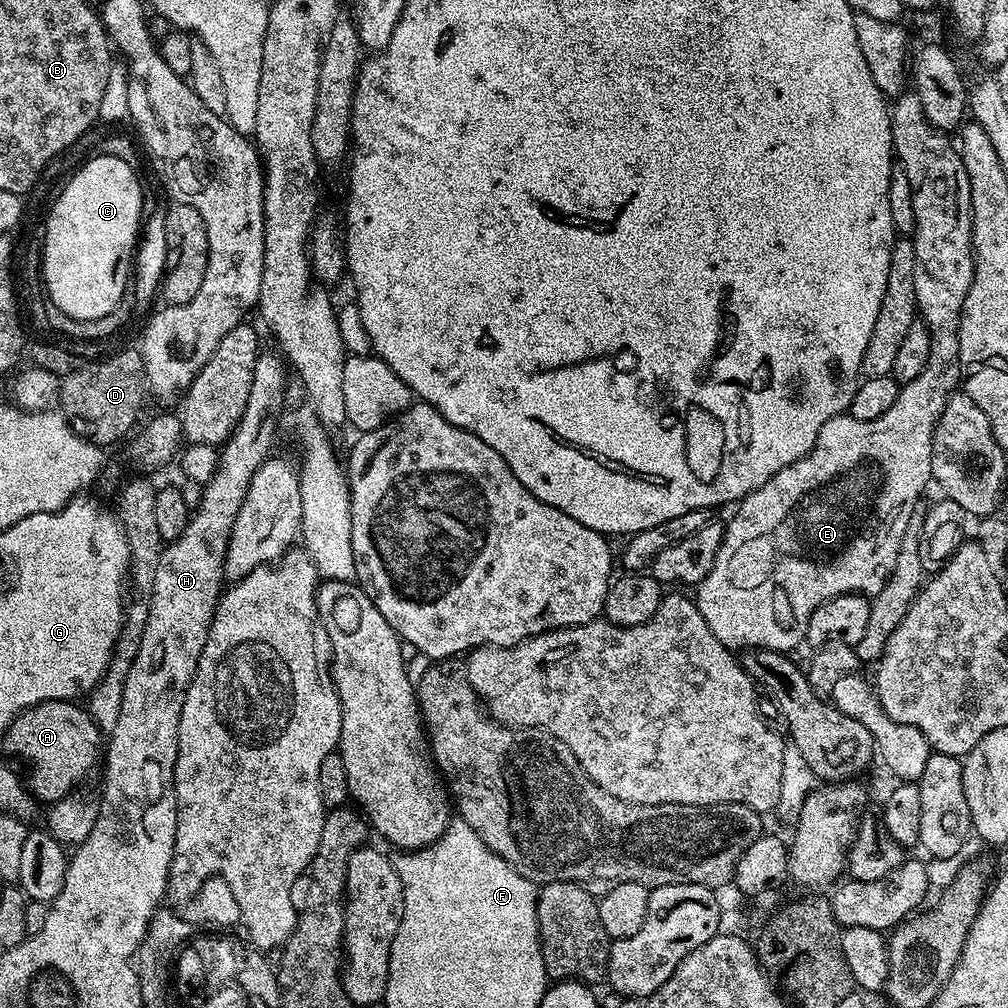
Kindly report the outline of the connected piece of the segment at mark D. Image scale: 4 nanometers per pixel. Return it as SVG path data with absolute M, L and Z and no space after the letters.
M139 351L116 352L105 360L85 363L69 376L63 377L60 381L58 408L75 425L81 436L94 444L109 446L115 440L123 441L137 427L136 415L140 412L144 396L144 363Z

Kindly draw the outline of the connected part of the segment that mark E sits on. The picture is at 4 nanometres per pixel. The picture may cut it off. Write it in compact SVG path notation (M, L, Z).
M905 90L901 92L899 96L895 97L894 103L890 108L890 115L892 118L892 150L895 159L898 161L899 167L904 169L906 178L910 178L910 190L912 191L912 201L914 202L916 231L913 232L910 237L912 245L914 246L914 258L916 259L916 265L914 265L914 294L916 295L916 310L919 319L924 321L924 324L928 327L928 333L930 334L930 356L926 358L926 364L922 366L922 372L918 374L918 378L914 378L911 380L911 382L901 387L898 398L894 398L894 404L890 406L890 410L886 410L886 414L878 414L878 418L874 418L873 420L859 420L858 418L854 418L853 416L849 416L847 414L842 416L831 416L831 418L829 418L829 420L826 422L826 426L822 426L822 430L818 430L818 438L816 439L815 446L812 447L812 449L807 454L805 454L801 460L794 462L790 466L786 466L782 470L778 470L778 474L774 474L774 478L770 478L770 482L766 482L762 486L758 486L758 490L754 490L749 494L749 496L745 496L743 500L739 501L739 503L735 505L734 511L736 511L736 513L734 513L733 516L729 518L729 520L726 520L726 523L724 524L724 537L718 546L718 554L714 558L712 569L708 574L706 574L706 578L702 578L702 582L695 585L694 588L694 592L696 592L694 593L694 599L696 601L696 605L698 606L698 610L702 614L702 618L706 620L706 626L710 626L710 630L714 634L714 638L718 638L718 642L722 642L727 648L731 648L733 650L751 650L753 648L765 648L771 652L782 652L785 654L791 653L793 651L791 648L796 648L799 646L799 644L803 645L805 643L804 631L810 622L810 614L814 614L814 610L818 610L818 606L822 606L822 602L833 600L833 598L836 596L846 596L849 594L859 594L865 598L871 598L878 595L878 593L882 590L882 586L887 582L887 580L890 578L890 574L894 570L894 562L898 559L898 546L902 546L902 534L906 534L906 526L910 526L910 518L918 510L918 504L916 504L916 502L919 500L920 495L923 494L924 487L926 487L927 484L930 484L930 481L932 480L930 454L932 453L932 439L934 438L936 423L942 414L942 410L946 406L946 402L948 401L949 396L951 396L953 392L957 391L957 389L959 389L962 384L962 373L960 370L960 315L962 314L962 306L966 302L966 294L970 290L970 282L974 278L974 270L976 269L976 260L972 256L972 207L970 206L970 178L966 178L966 166L962 166L962 158L960 157L957 145L953 143L953 141L951 144L951 142L948 141L951 139L949 139L945 133L939 132L938 129L935 128L935 126L933 126L933 124L931 124L931 122L926 118L926 110L922 110L922 102L918 102L915 91Z

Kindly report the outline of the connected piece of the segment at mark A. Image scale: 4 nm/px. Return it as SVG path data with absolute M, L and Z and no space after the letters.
M70 700L42 702L20 712L14 722L10 722L2 744L10 755L32 767L28 780L26 776L26 787L37 801L45 800L48 806L77 791L79 784L76 783L102 760L100 728L90 718L87 707Z

